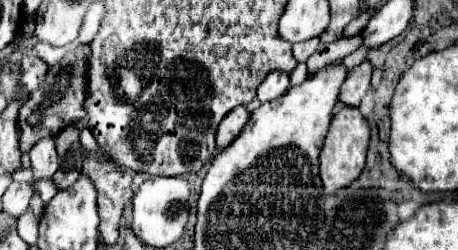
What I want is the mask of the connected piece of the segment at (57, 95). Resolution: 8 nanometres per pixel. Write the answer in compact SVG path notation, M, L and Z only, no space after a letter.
M80 45L76 51L70 51L58 65L50 67L42 85L42 91L34 91L26 105L18 111L18 129L20 129L20 149L28 153L32 145L48 135L58 135L68 125L86 117L84 99L86 99L86 77L84 69L88 65L90 47Z

